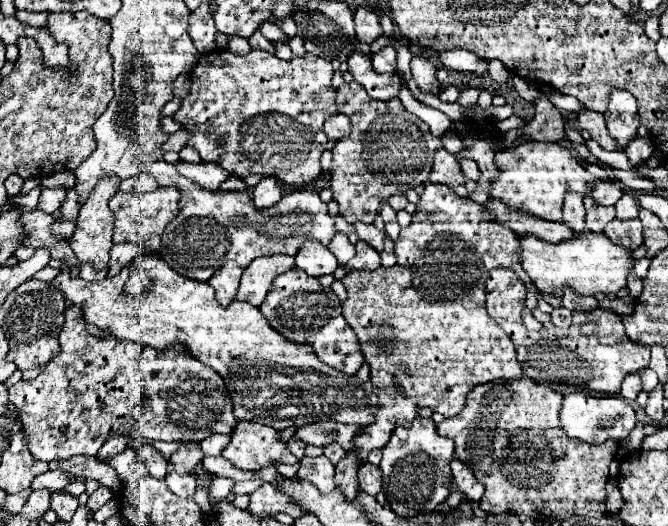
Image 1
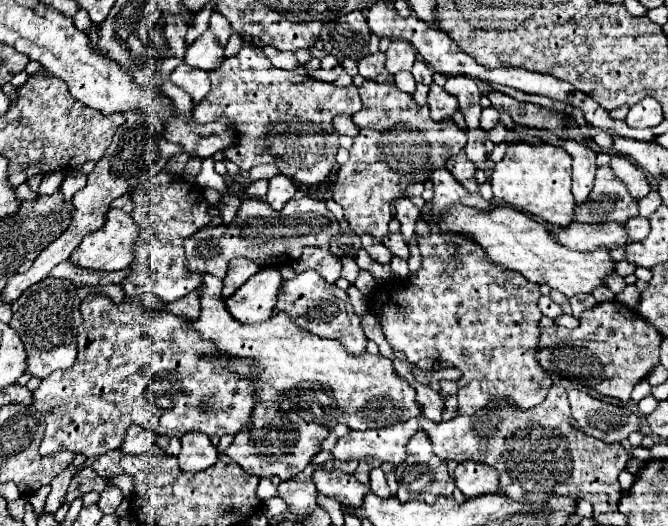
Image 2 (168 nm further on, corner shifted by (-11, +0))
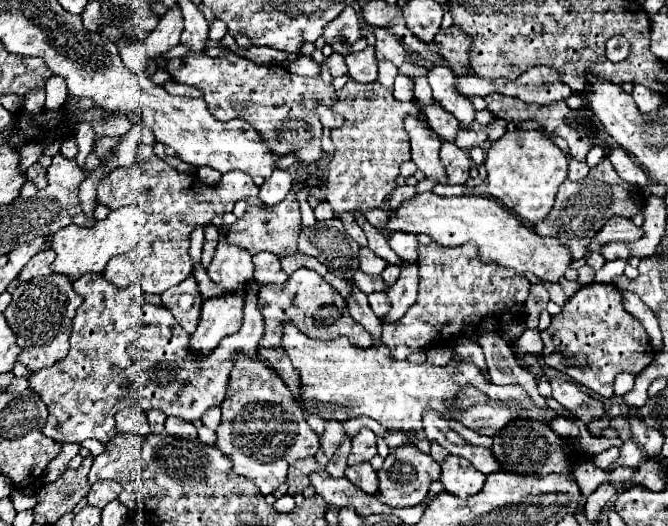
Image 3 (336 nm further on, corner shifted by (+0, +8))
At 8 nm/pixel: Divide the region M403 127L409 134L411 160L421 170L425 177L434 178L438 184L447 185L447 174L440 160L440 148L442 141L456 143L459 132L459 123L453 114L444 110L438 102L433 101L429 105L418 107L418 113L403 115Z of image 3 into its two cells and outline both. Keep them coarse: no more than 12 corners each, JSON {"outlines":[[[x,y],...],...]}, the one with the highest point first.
{"outlines":[[[435,101],[421,107],[440,140],[456,143],[455,116]],[[425,109],[403,115],[411,160],[425,177],[447,185],[442,140]]]}

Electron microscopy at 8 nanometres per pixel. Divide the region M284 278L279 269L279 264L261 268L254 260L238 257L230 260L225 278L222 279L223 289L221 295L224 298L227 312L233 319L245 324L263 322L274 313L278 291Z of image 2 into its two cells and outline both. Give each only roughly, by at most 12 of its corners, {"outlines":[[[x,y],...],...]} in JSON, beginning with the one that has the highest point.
{"outlines":[[[230,260],[221,295],[230,298],[261,270],[254,260]],[[279,264],[261,268],[230,298],[241,323],[274,313],[283,281]]]}

